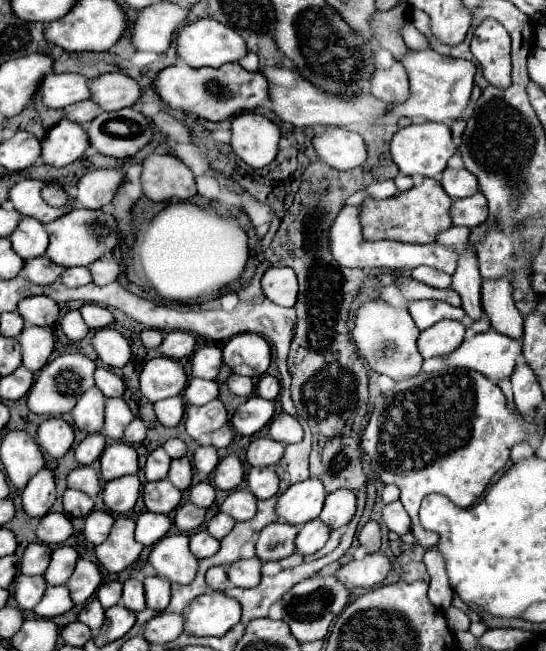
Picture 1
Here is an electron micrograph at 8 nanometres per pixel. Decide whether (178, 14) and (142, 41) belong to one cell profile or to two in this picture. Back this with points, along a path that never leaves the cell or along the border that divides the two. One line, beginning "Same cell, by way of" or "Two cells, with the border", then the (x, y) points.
Same cell, by way of (157, 26)

